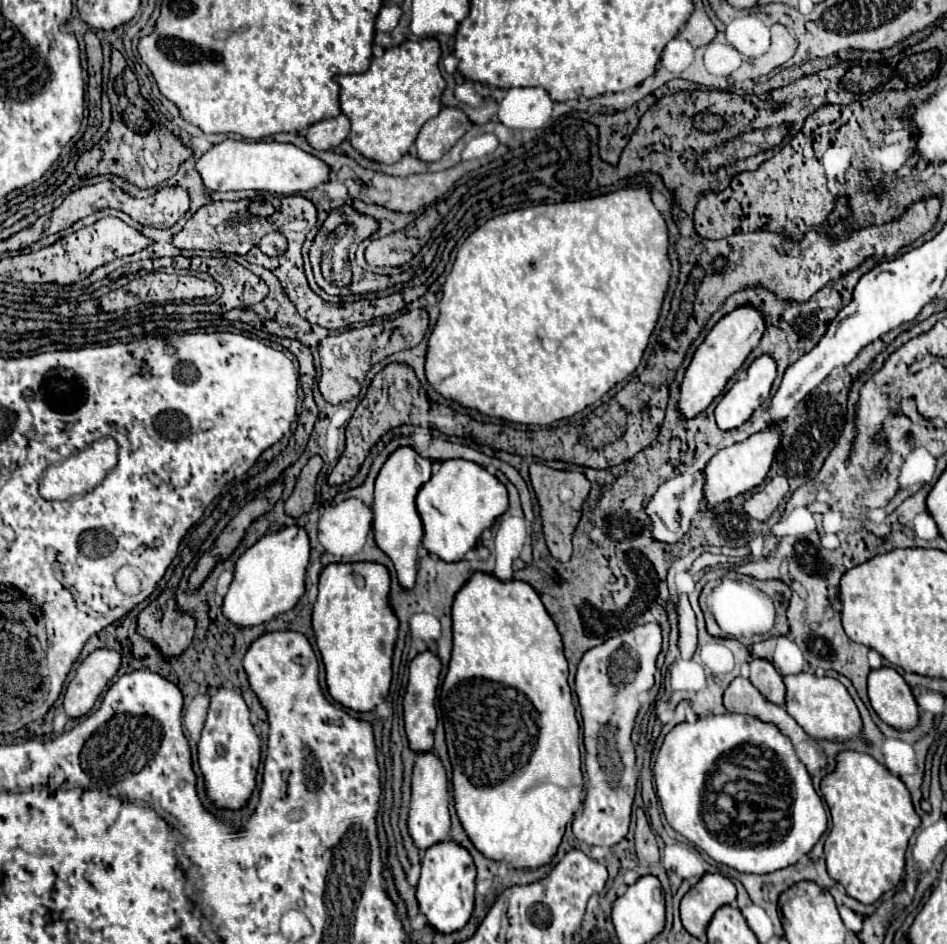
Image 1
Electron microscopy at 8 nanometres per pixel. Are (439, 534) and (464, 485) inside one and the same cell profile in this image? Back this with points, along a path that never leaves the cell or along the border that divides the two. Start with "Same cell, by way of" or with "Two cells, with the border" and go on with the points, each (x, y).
Same cell, by way of (444, 522)

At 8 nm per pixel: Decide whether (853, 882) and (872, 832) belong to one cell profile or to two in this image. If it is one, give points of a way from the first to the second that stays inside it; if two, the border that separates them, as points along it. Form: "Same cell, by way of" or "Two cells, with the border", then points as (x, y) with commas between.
Same cell, by way of (862, 857)

